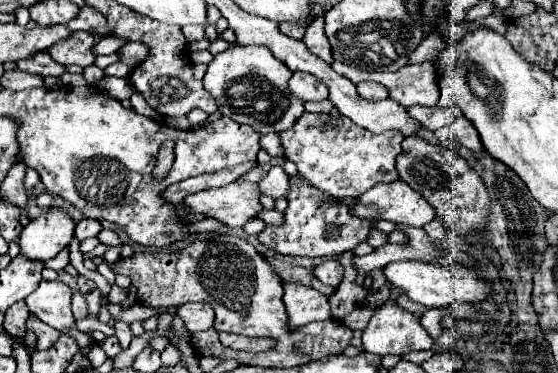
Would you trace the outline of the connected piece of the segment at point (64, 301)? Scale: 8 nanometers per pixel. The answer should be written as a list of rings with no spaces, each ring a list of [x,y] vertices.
[[[42,280],[40,286],[26,298],[26,304],[30,312],[36,314],[42,322],[72,336],[80,350],[84,350],[94,344],[94,338],[76,328],[76,320],[70,310],[70,298],[72,298],[70,288],[60,280],[54,282]]]

